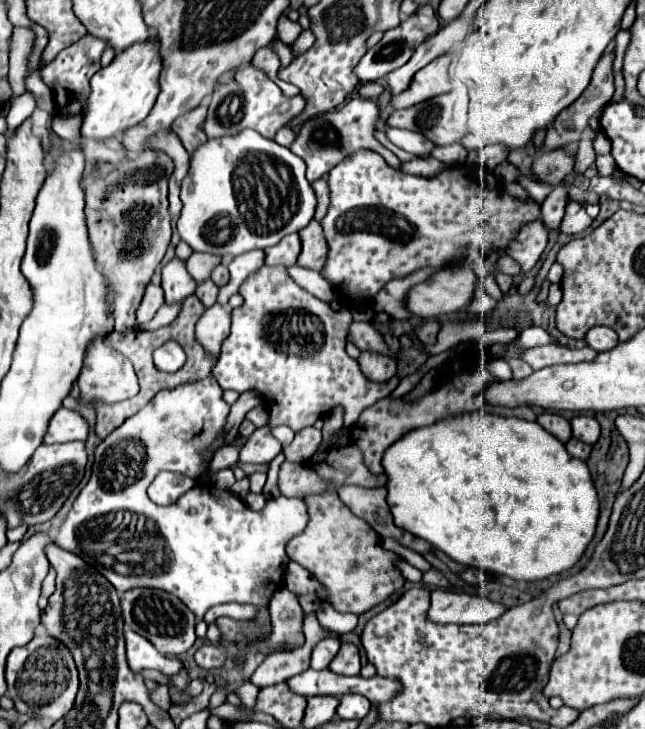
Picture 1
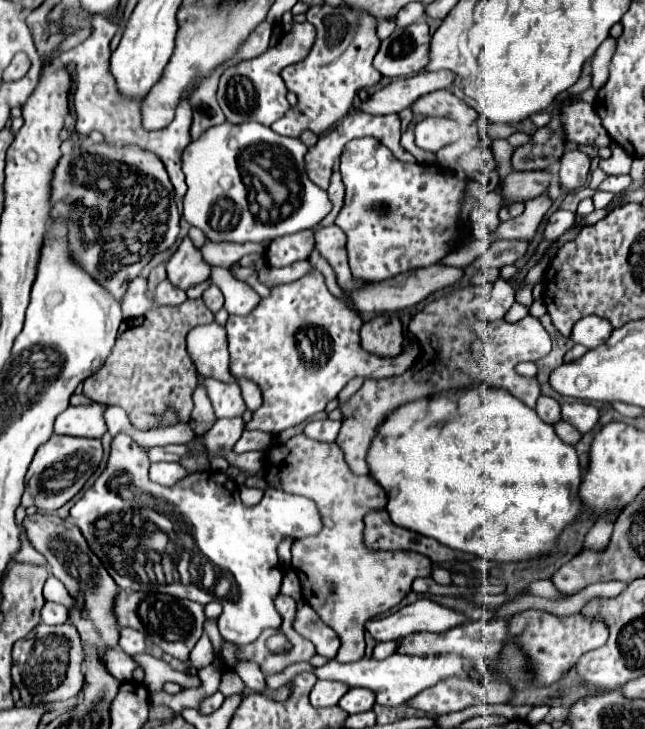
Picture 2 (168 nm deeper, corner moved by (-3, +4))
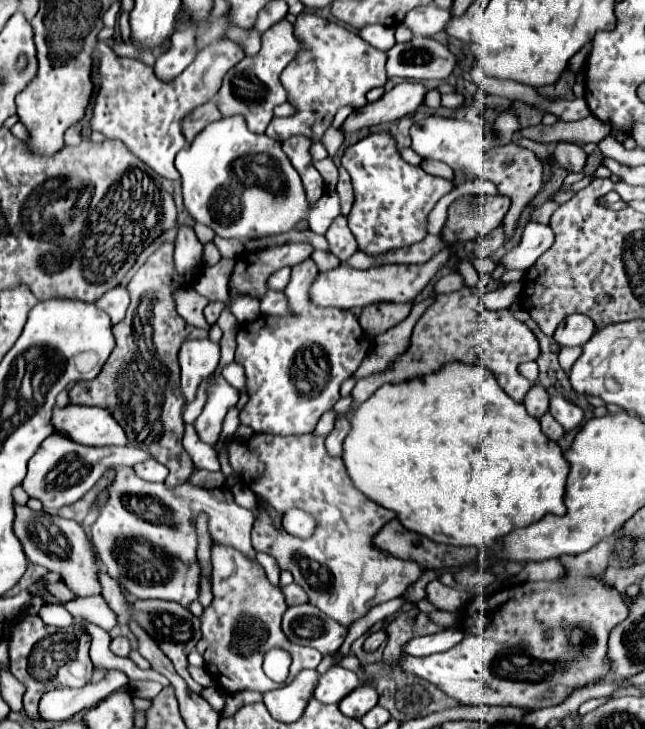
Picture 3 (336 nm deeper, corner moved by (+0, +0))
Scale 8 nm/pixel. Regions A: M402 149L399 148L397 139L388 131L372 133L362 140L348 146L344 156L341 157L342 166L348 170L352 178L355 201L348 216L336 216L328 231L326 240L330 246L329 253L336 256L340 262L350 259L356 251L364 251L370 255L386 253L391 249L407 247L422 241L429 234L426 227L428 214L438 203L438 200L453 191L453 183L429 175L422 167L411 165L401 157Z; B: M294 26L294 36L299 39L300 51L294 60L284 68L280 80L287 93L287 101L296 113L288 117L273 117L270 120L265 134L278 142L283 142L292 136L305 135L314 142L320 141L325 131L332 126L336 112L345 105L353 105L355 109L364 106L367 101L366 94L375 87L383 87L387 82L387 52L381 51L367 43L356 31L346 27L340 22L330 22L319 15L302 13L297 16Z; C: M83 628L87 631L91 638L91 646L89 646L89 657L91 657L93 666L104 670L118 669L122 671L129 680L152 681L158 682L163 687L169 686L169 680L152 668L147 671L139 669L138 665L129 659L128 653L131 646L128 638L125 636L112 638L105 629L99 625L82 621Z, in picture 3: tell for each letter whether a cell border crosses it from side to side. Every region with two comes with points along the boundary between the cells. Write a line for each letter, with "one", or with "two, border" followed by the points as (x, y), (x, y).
A: two, border (347, 216), (347, 224), (359, 250)
B: one
C: two, border (111, 639), (109, 648), (116, 655), (127, 657)

